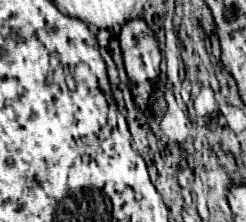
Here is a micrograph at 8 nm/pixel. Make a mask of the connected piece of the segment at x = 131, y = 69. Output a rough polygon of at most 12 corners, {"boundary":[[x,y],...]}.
{"boundary":[[131,20],[121,30],[135,104],[149,106],[161,52],[151,28]]}

